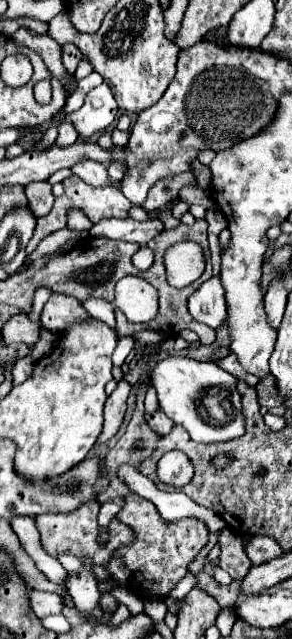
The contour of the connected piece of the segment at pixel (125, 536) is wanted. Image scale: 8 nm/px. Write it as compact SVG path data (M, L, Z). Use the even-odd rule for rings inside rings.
M85 501L85 505L81 505L81 509L75 509L73 513L55 513L55 515L39 515L37 517L37 529L41 533L41 543L43 549L49 555L59 555L59 553L71 553L75 557L91 557L95 559L97 565L105 563L111 559L113 551L119 549L121 545L129 545L133 541L133 529L129 529L127 525L121 525L119 521L111 521L109 525L109 543L107 545L99 545L97 537L99 537L99 525L97 525L97 511L99 511L99 503L97 501Z

